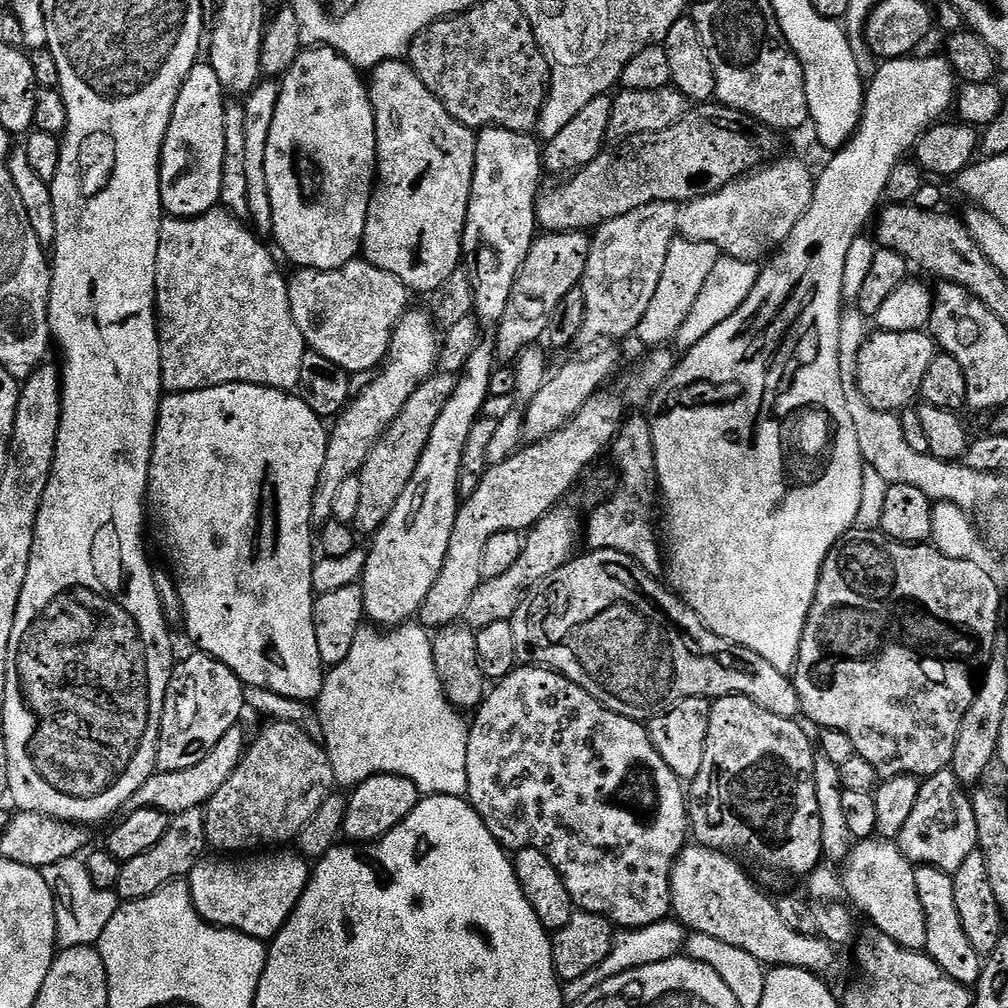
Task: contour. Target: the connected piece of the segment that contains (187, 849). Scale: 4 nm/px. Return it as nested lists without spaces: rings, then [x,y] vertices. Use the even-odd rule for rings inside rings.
[[[195,808],[189,812],[181,812],[169,823],[162,838],[158,838],[158,846],[150,846],[146,854],[138,854],[138,858],[130,858],[119,865],[120,873],[116,876],[114,891],[124,902],[146,898],[174,880],[187,878],[194,866],[200,863],[205,852],[203,811]]]

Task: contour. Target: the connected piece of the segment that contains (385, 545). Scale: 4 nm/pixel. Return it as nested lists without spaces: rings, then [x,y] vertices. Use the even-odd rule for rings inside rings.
[[[480,342],[464,362],[461,376],[458,376],[452,396],[442,406],[430,438],[422,450],[420,464],[414,470],[406,490],[386,518],[386,522],[371,537],[372,548],[367,549],[368,557],[362,577],[364,590],[364,614],[373,625],[397,626],[409,623],[424,605],[424,598],[432,588],[432,583],[440,575],[440,566],[444,563],[444,549],[448,547],[448,536],[452,532],[452,523],[456,520],[458,507],[458,485],[462,475],[459,464],[466,460],[466,449],[470,430],[481,415],[484,400],[489,397],[488,387],[494,369],[494,348],[491,343]]]

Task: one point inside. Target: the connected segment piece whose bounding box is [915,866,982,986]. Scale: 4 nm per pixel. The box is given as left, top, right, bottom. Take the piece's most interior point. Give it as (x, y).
(946, 945)

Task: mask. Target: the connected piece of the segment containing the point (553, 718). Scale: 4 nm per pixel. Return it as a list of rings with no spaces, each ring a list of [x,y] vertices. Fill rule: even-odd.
[[[517,666],[505,680],[499,681],[493,688],[496,689],[493,692],[491,689],[480,703],[480,707],[475,709],[473,716],[476,717],[470,720],[470,727],[467,729],[466,746],[466,799],[482,818],[492,837],[505,850],[536,848],[546,854],[546,858],[566,886],[573,905],[590,914],[598,914],[617,929],[645,928],[660,920],[669,919],[672,912],[672,865],[676,863],[677,856],[684,851],[690,836],[688,805],[680,777],[675,776],[670,766],[666,766],[666,762],[662,762],[662,758],[654,750],[647,727],[629,716],[610,710],[605,704],[598,703],[590,693],[582,690],[582,686],[570,682],[562,673],[553,672],[551,668]],[[520,700],[525,700],[528,704],[540,700],[540,720],[520,720]]]

